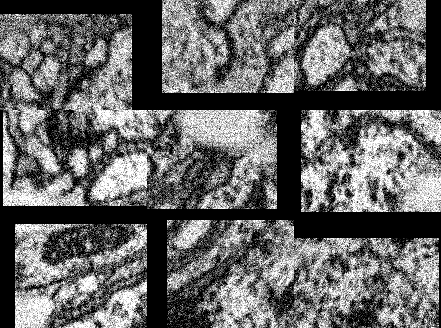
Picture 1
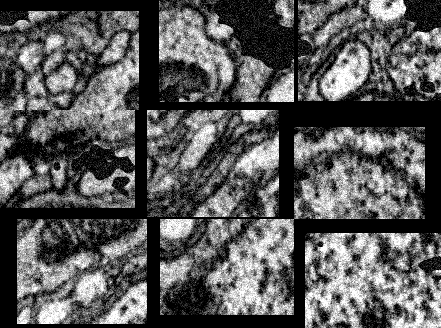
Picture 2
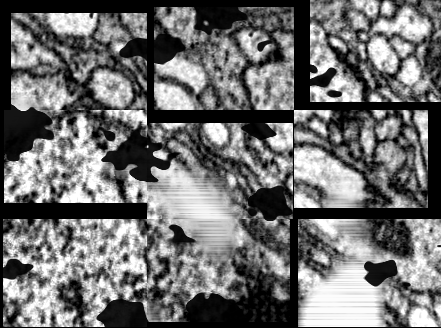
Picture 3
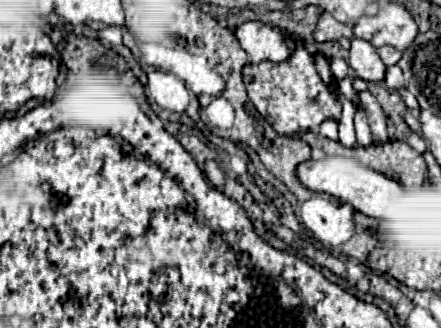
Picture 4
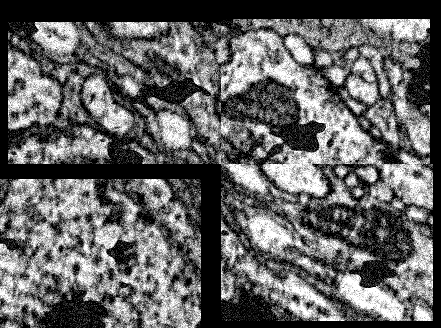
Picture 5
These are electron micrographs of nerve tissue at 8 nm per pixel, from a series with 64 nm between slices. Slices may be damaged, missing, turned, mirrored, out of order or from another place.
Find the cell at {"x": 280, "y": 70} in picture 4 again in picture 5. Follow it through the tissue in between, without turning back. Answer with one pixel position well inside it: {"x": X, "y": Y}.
{"x": 269, "y": 107}

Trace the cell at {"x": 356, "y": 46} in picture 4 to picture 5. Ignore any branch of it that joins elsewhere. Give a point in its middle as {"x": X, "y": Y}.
{"x": 355, "y": 86}

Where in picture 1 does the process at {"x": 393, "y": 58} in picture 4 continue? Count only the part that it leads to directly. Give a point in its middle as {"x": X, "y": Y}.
{"x": 33, "y": 61}

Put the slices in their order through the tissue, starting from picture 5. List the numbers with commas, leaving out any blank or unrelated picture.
5, 2, 1, 3, 4

